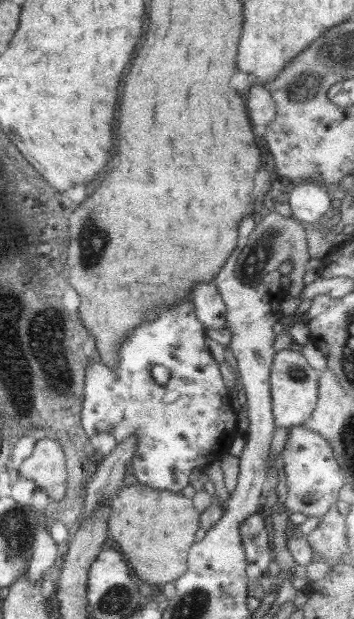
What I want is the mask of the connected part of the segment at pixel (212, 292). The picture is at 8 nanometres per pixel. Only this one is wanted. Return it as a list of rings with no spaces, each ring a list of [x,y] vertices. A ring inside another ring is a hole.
[[[213,283],[196,284],[196,288],[192,290],[192,303],[198,320],[206,329],[225,328],[227,308]]]

